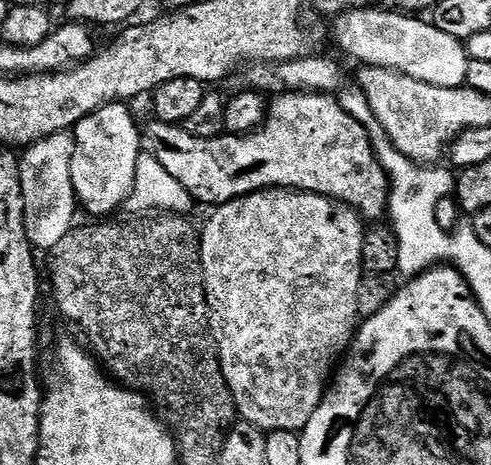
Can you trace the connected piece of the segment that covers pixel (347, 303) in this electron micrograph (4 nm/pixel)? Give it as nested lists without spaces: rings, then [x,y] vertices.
[[[263,189],[262,191],[251,193],[245,197],[236,197],[234,200],[228,201],[225,205],[215,206],[209,213],[212,214],[209,215],[208,222],[205,223],[204,229],[202,225],[198,233],[200,262],[202,263],[202,275],[204,276],[204,290],[206,291],[206,299],[208,300],[208,322],[212,325],[212,338],[216,341],[216,350],[220,356],[220,370],[226,379],[226,383],[230,387],[232,397],[236,400],[236,412],[243,420],[249,421],[251,425],[256,425],[259,429],[265,431],[277,429],[278,431],[300,433],[306,427],[306,423],[310,423],[314,411],[320,405],[320,400],[323,399],[326,390],[329,388],[330,378],[333,376],[338,362],[347,354],[356,336],[358,328],[358,303],[356,299],[358,297],[358,287],[360,286],[362,278],[365,276],[364,268],[362,267],[362,243],[364,242],[364,234],[366,232],[365,222],[362,220],[360,214],[355,209],[351,209],[349,205],[343,205],[342,202],[335,201],[333,197],[323,197],[317,193],[307,193],[301,189]]]

